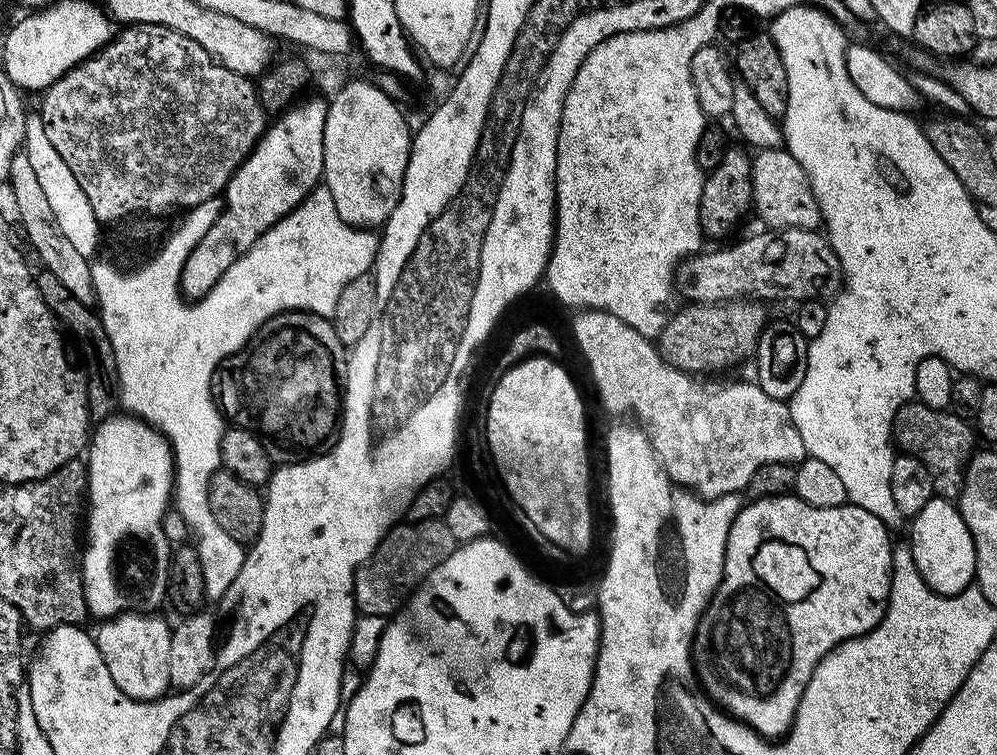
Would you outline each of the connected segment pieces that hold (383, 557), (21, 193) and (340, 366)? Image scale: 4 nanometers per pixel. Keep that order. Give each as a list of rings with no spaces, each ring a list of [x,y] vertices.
[[[443,519],[417,520],[415,522],[400,522],[391,528],[388,533],[380,539],[380,545],[370,554],[365,564],[356,569],[352,579],[352,597],[356,603],[359,615],[378,614],[385,618],[391,618],[404,607],[410,593],[424,583],[424,579],[430,575],[450,554],[458,547],[454,534],[450,534],[450,526],[446,526]]]
[[[27,151],[17,152],[14,162],[10,162],[7,183],[12,184],[12,200],[16,203],[17,214],[20,215],[24,236],[28,239],[29,246],[36,251],[37,258],[44,263],[41,264],[43,271],[55,274],[65,284],[66,290],[70,290],[70,294],[78,298],[78,302],[95,305],[96,291],[89,257],[78,254],[78,249],[66,239],[66,234],[62,234],[61,228],[58,227],[58,218],[54,218],[54,210],[50,210],[50,202],[42,190],[42,185],[38,183],[34,166],[30,166]]]
[[[280,312],[271,316],[255,336],[218,369],[214,396],[227,423],[259,436],[277,465],[287,466],[322,456],[333,444],[342,423],[342,393],[348,375],[346,346],[338,338],[331,319],[313,312]]]

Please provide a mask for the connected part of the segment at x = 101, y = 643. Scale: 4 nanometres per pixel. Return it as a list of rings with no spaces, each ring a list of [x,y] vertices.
[[[140,610],[121,612],[118,616],[105,619],[101,623],[104,625],[94,632],[102,662],[106,670],[110,670],[110,678],[114,678],[114,686],[118,686],[118,690],[131,700],[158,700],[170,688],[172,628],[156,615],[160,614],[145,614]]]

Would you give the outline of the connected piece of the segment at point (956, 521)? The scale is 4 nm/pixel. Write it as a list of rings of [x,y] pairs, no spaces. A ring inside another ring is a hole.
[[[934,496],[930,502],[911,519],[912,557],[920,576],[928,588],[940,596],[957,596],[971,587],[976,576],[976,547],[969,527],[962,518],[959,507],[949,500]]]

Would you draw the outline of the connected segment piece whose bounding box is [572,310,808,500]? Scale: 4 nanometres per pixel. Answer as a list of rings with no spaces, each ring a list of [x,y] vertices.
[[[580,310],[575,315],[576,317],[572,320],[572,336],[576,339],[576,344],[580,347],[585,362],[588,363],[588,372],[592,375],[593,382],[596,383],[596,392],[600,395],[601,402],[612,412],[628,412],[631,408],[636,411],[635,423],[643,428],[645,434],[648,435],[652,449],[656,451],[656,456],[660,459],[660,464],[666,470],[668,477],[679,484],[681,488],[691,490],[706,500],[713,500],[731,492],[740,494],[747,489],[750,478],[754,478],[754,470],[758,470],[758,466],[766,466],[770,462],[782,462],[795,466],[808,456],[806,446],[802,442],[802,434],[798,432],[798,426],[794,424],[788,404],[778,398],[770,398],[770,394],[766,394],[766,390],[762,390],[759,384],[755,382],[747,384],[744,380],[720,380],[724,378],[697,378],[687,372],[680,372],[660,357],[657,345],[649,337],[638,334],[638,330],[634,330],[631,324],[614,318],[614,314],[595,310]]]

